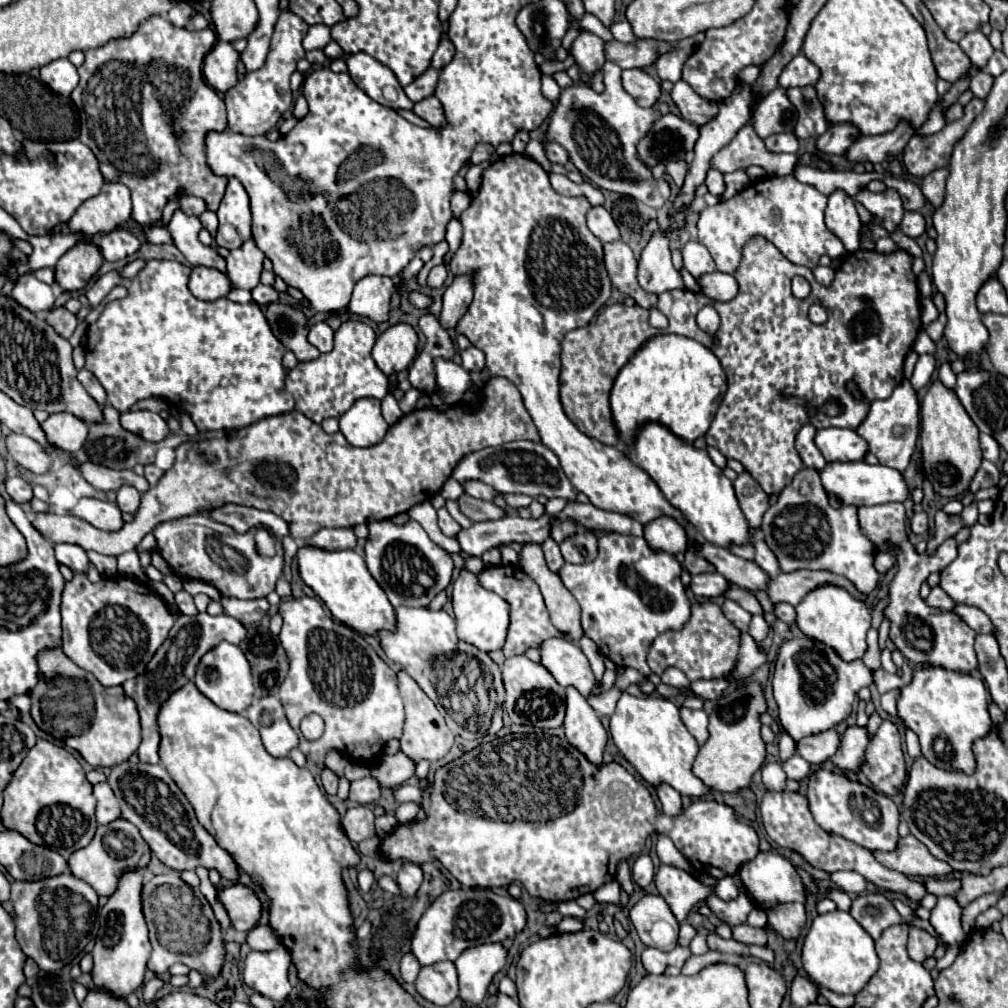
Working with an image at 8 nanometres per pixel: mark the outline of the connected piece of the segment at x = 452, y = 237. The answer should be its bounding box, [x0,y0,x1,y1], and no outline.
[443,219,463,265]

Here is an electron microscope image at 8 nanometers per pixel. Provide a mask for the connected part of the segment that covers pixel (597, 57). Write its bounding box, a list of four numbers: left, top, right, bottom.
[569,31,605,79]

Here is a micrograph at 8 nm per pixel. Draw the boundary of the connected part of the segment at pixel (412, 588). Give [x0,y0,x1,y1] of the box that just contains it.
[365,519,453,607]

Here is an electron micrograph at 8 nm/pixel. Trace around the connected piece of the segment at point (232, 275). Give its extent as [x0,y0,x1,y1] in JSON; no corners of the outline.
[227,241,265,289]

